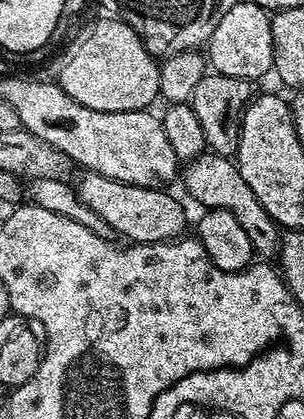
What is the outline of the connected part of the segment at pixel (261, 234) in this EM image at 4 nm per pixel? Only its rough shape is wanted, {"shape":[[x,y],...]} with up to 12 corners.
{"shape":[[207,151],[180,181],[202,207],[232,211],[259,258],[280,226],[231,158]]}

